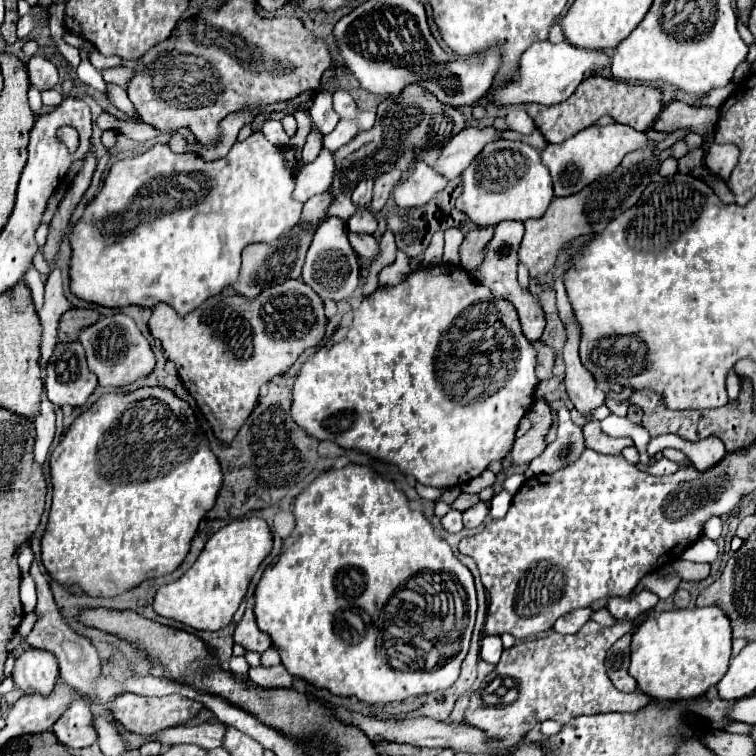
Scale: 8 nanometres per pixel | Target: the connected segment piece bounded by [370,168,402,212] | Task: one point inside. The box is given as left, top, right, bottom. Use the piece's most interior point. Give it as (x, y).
(384, 184)

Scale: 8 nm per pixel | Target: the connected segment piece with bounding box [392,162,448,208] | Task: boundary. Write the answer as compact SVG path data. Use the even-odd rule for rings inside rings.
M418 162L414 172L394 188L392 198L402 208L422 206L432 200L434 192L442 190L446 184L448 180L444 176L438 176L426 162Z

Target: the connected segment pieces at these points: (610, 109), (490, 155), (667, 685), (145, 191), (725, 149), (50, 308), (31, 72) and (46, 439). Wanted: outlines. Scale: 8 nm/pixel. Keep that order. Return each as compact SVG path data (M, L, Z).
M590 76L582 80L578 90L562 104L542 106L542 104L526 104L528 116L536 122L536 128L544 134L550 144L560 144L580 130L592 126L600 116L610 116L620 124L632 126L634 130L648 130L662 110L662 90L658 86L648 84L626 84L620 80Z
M496 140L486 144L462 172L462 180L464 192L458 198L458 208L480 228L496 226L502 220L542 218L554 198L552 178L540 162L540 152L524 142Z
M716 606L670 610L646 618L632 634L632 660L628 674L636 680L638 690L656 700L692 700L704 696L710 686L716 686L728 670L732 656L732 628L726 614Z
M254 132L244 142L236 142L230 150L230 154L218 162L204 162L202 158L194 158L188 154L174 154L168 144L156 144L142 156L124 158L112 164L102 190L98 196L86 206L82 218L76 222L72 232L68 234L72 256L70 256L70 292L86 302L106 306L106 308L120 308L120 306L142 306L142 308L154 308L158 302L166 302L172 306L180 316L186 316L194 308L198 308L206 298L220 294L226 286L230 286L238 278L240 270L240 254L242 250L252 242L272 242L282 238L290 228L294 228L300 220L302 204L292 200L294 190L294 174L284 164L284 152L280 146L270 144L262 132Z
M712 144L708 154L706 154L706 166L712 174L716 174L722 180L728 180L734 166L738 164L738 148L732 144Z
M54 268L46 280L44 306L38 310L38 316L42 322L42 334L44 334L42 336L42 358L40 358L42 368L46 368L56 348L54 344L58 344L58 322L66 310L70 310L70 302L64 298L60 270Z
M40 54L32 56L32 60L28 62L28 76L30 76L30 82L40 88L40 92L54 88L58 82L58 70L54 62Z
M42 394L40 400L40 410L38 410L38 418L36 418L36 446L34 446L34 454L36 454L36 462L44 464L46 456L48 456L48 448L54 440L54 432L56 432L56 414L54 414L54 404L46 398L46 394Z

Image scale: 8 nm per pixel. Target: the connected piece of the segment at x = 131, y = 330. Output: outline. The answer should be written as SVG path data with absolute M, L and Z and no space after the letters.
M126 314L102 316L94 326L88 326L82 330L80 342L86 348L88 366L98 376L100 386L116 386L116 388L128 386L138 378L146 378L148 374L152 374L156 366L148 340L136 328L134 320Z

